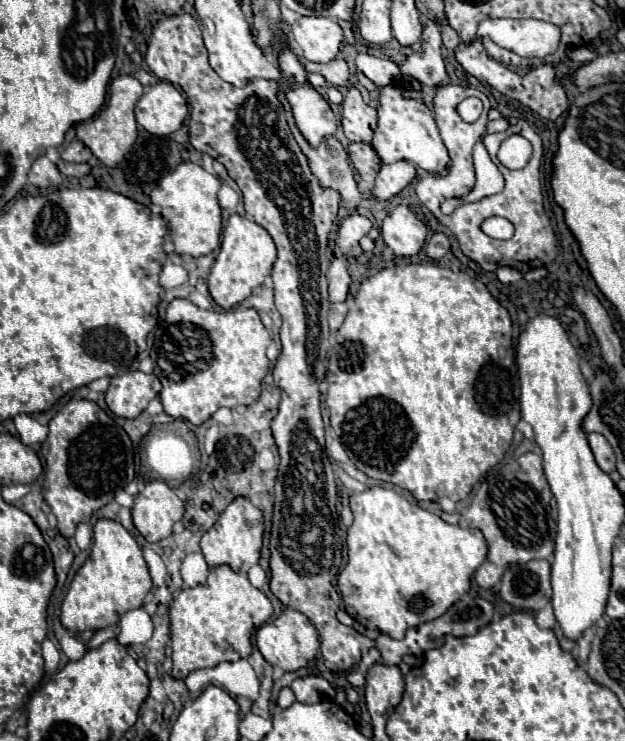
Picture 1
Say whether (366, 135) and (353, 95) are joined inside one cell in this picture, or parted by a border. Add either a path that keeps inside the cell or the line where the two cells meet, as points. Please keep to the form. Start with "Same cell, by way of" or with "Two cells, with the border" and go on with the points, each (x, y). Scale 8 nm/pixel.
Same cell, by way of (356, 122), (359, 110)

